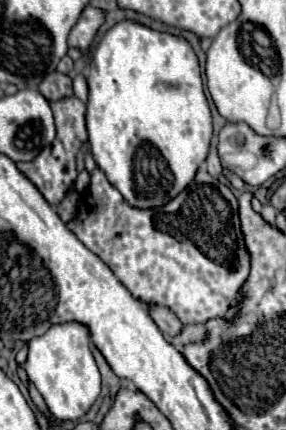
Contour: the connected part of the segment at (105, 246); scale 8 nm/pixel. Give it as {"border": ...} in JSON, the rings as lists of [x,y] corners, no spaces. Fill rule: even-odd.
{"border":[[[206,165],[198,169],[194,181],[180,195],[154,209],[128,205],[122,193],[108,183],[104,171],[96,167],[92,171],[90,189],[80,195],[78,213],[68,221],[68,229],[112,269],[118,281],[142,301],[142,305],[164,305],[176,313],[182,325],[208,323],[210,319],[222,317],[250,275],[250,253],[240,229],[238,199],[228,185],[220,183],[206,171]]]}

